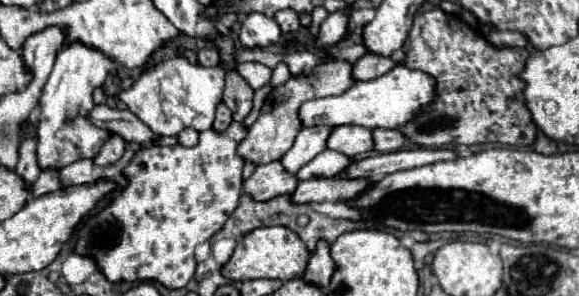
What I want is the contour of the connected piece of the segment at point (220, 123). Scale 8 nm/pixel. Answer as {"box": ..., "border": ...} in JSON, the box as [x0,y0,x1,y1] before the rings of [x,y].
{"box":[214,103,232,131],"border":[[[220,103],[220,105],[218,105],[218,109],[216,109],[214,129],[216,129],[216,131],[224,131],[230,123],[232,123],[232,113],[230,113],[230,109],[228,109],[224,103]]]}

